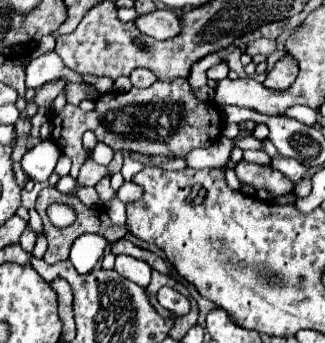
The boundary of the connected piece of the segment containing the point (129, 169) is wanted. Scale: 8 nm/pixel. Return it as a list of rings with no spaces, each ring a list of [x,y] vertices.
[[[122,150],[122,154],[126,157],[126,164],[123,164],[121,173],[125,181],[129,182],[132,180],[132,177],[141,171],[145,166],[151,165],[155,166],[156,164],[150,162],[149,164],[142,164],[141,162],[130,160],[130,153],[127,150]]]

